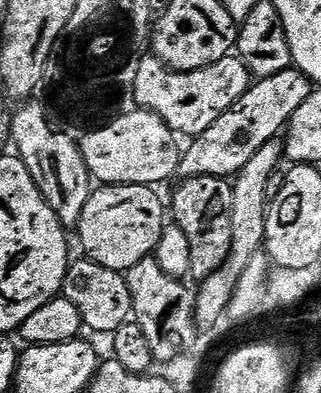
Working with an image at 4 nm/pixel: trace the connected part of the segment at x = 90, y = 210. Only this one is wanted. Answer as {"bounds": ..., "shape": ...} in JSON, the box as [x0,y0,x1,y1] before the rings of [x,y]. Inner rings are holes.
{"bounds":[76,183,166,273],"shape":[[[133,183],[97,186],[87,198],[76,226],[85,258],[103,268],[124,273],[138,261],[151,256],[166,226],[166,205],[155,191],[153,186]]]}

